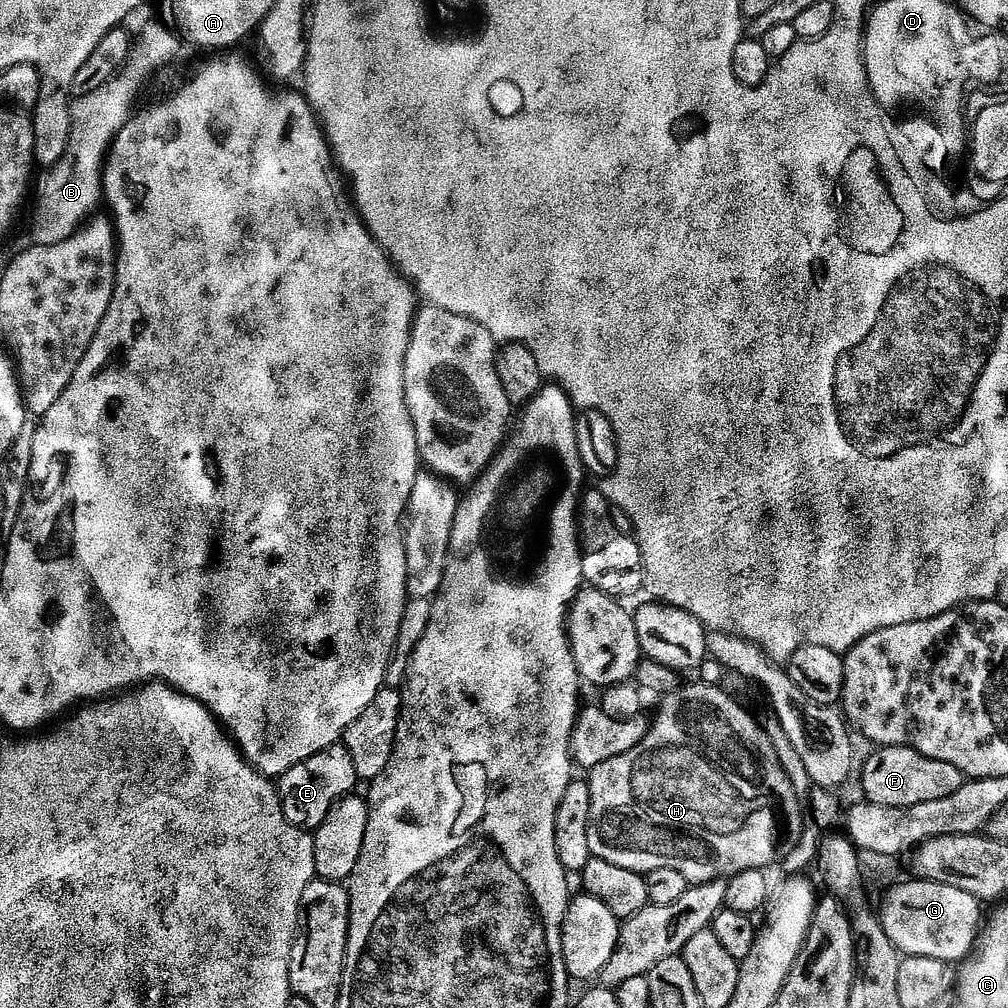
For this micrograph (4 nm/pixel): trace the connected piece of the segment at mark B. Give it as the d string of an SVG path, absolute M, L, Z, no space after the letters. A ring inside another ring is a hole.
M116 124L116 128L112 128L112 132L104 132L104 136L100 136L96 128L88 128L88 132L80 132L80 128L76 128L76 136L69 132L68 145L62 156L34 184L36 213L32 216L33 245L57 244L72 236L76 228L96 210L94 208L101 204L106 157L121 130L122 125Z

